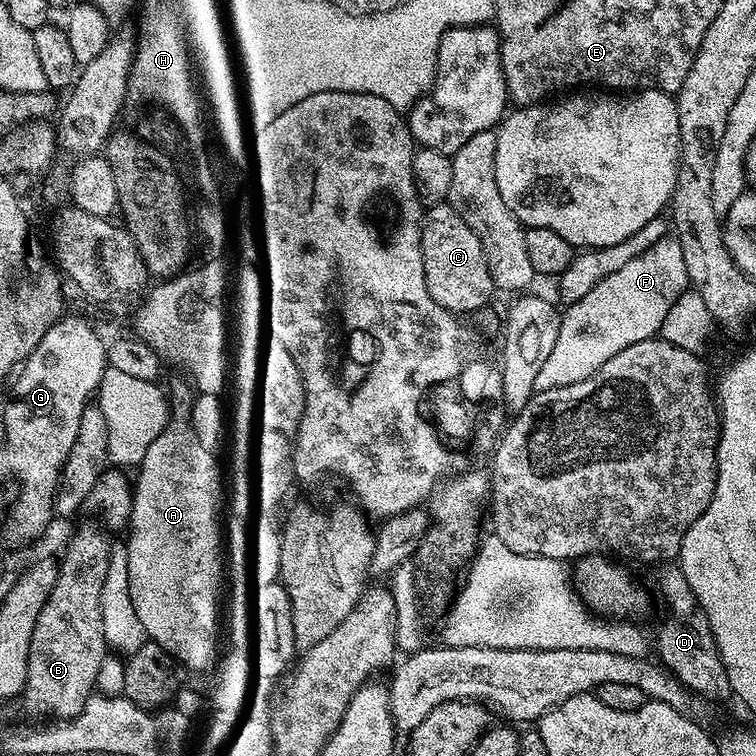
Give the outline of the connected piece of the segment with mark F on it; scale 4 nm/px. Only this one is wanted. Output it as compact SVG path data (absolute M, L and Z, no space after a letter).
M675 235L664 236L646 252L602 279L584 298L567 305L561 315L556 347L538 376L537 389L561 388L592 377L627 346L653 339L670 306L689 286L681 242Z

